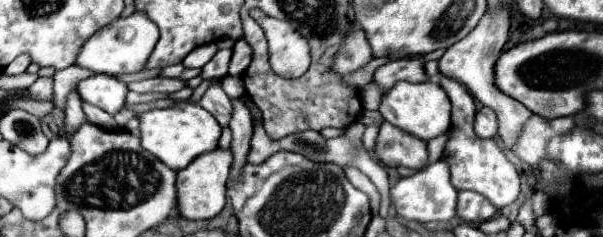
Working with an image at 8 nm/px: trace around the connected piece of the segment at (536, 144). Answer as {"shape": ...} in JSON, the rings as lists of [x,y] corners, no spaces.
{"shape":[[[531,114],[531,118],[527,120],[527,126],[523,126],[523,132],[519,134],[519,140],[515,142],[511,152],[523,162],[537,166],[545,158],[547,142],[557,134],[569,132],[571,128],[575,128],[575,120],[571,116],[543,120],[541,116]]]}

